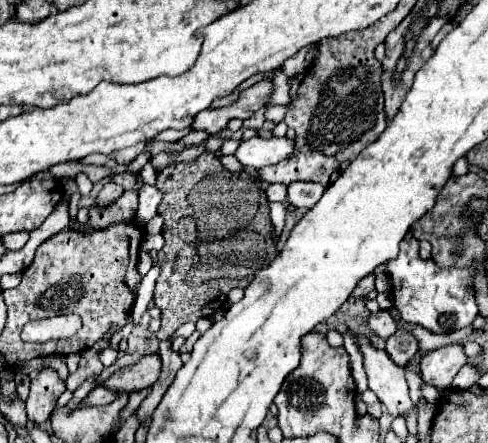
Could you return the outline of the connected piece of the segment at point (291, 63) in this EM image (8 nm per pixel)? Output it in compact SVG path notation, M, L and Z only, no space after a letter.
M306 46L302 48L295 54L295 56L291 56L291 58L287 58L281 66L279 66L279 70L285 74L285 76L297 76L297 74L301 74L301 72L305 72L307 70L307 66L305 66L305 54L312 48L311 46Z

